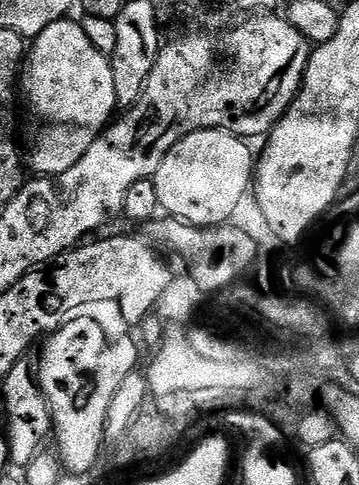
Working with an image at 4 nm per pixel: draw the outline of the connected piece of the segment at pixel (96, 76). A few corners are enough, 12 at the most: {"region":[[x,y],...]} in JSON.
{"region":[[72,17],[27,48],[27,166],[58,177],[117,110],[112,60]]}

